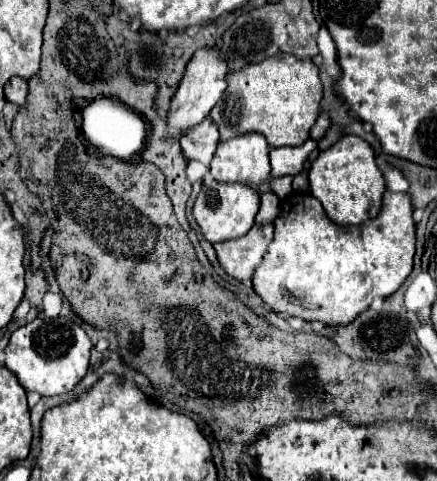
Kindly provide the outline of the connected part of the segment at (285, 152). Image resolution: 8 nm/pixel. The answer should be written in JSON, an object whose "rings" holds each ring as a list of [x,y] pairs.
{"rings":[[[306,140],[300,146],[282,146],[282,148],[272,148],[270,150],[270,164],[272,164],[272,178],[278,176],[296,176],[302,172],[304,162],[316,148],[314,140]]]}

